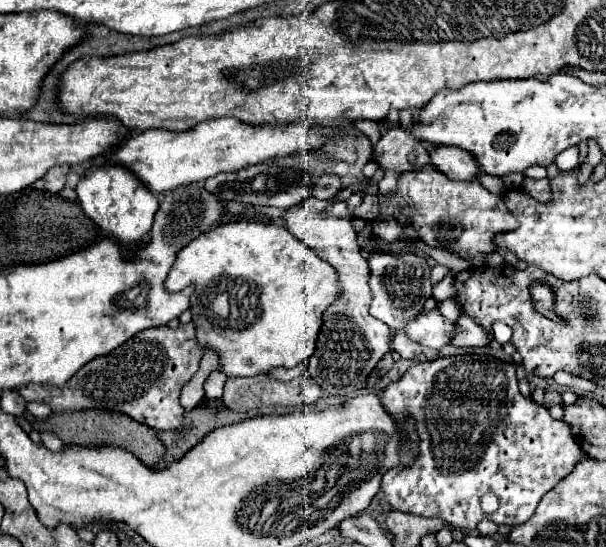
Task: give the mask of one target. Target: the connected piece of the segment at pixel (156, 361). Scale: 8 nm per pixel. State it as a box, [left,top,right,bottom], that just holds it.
[16,324,204,430]

